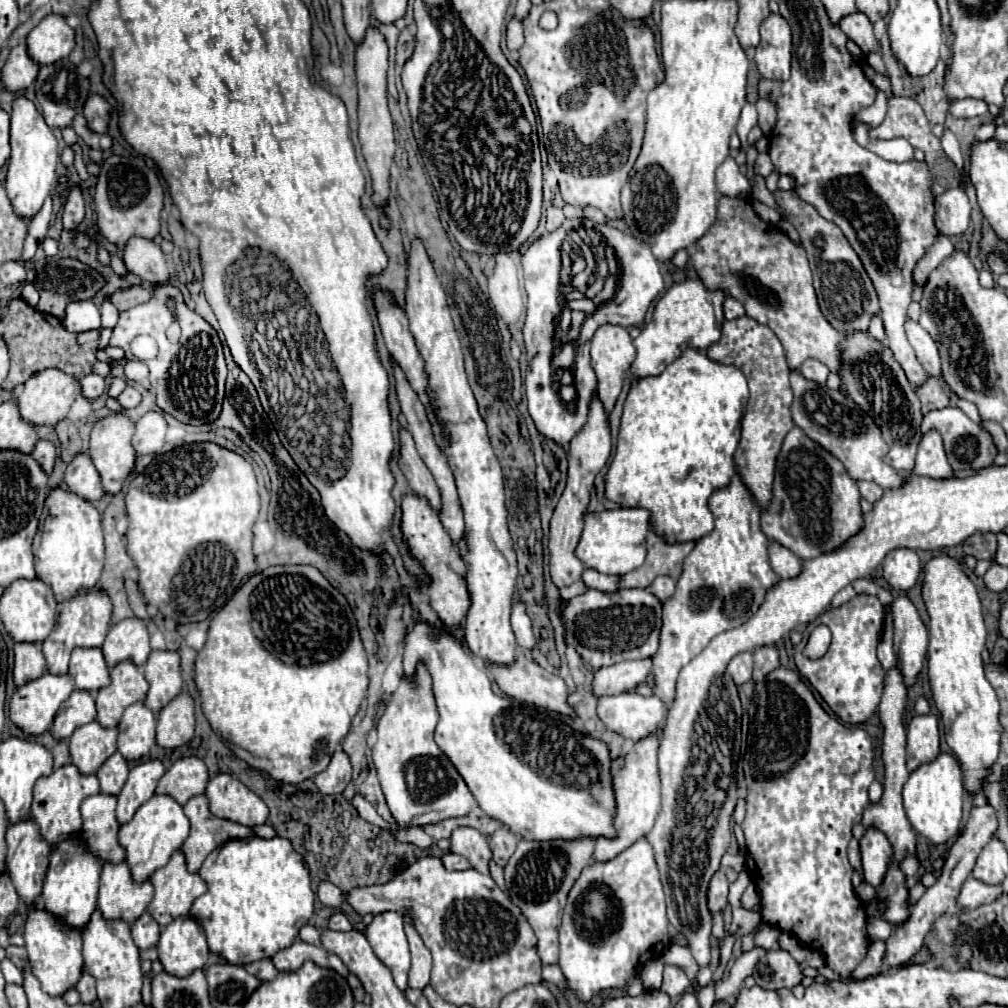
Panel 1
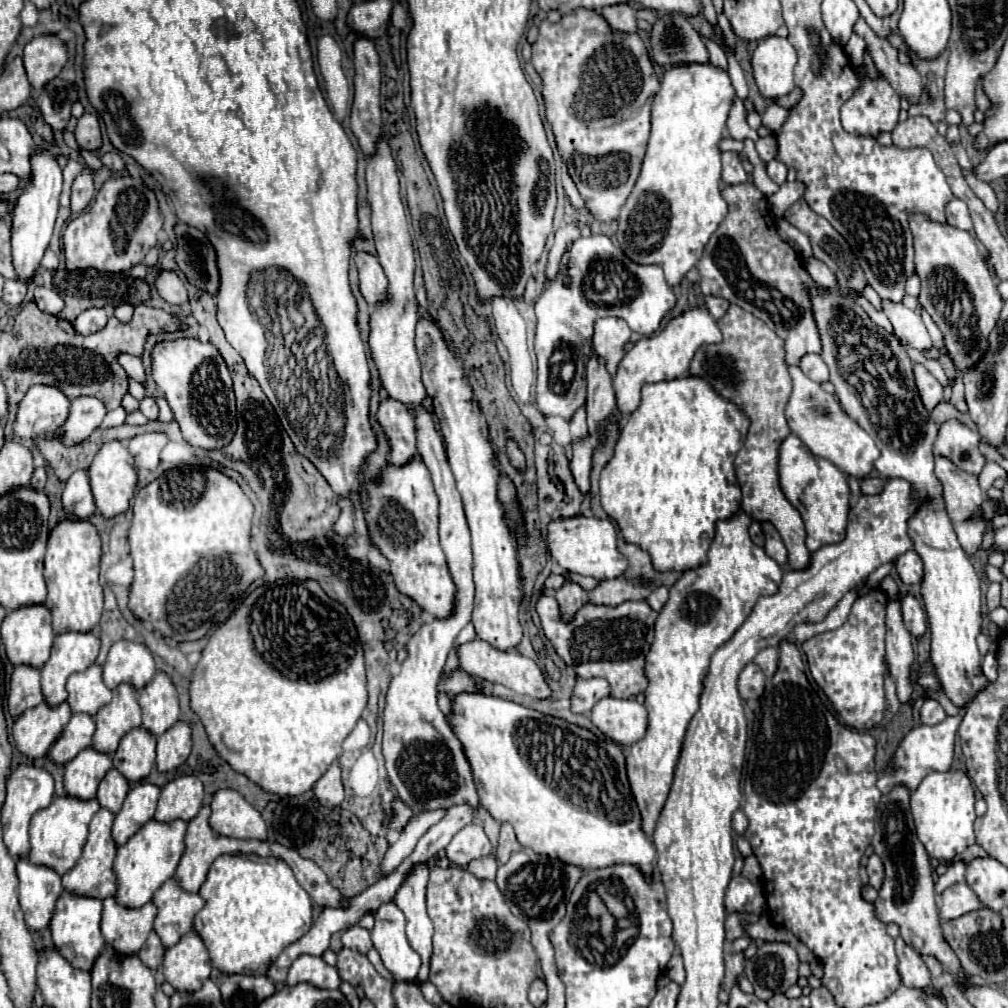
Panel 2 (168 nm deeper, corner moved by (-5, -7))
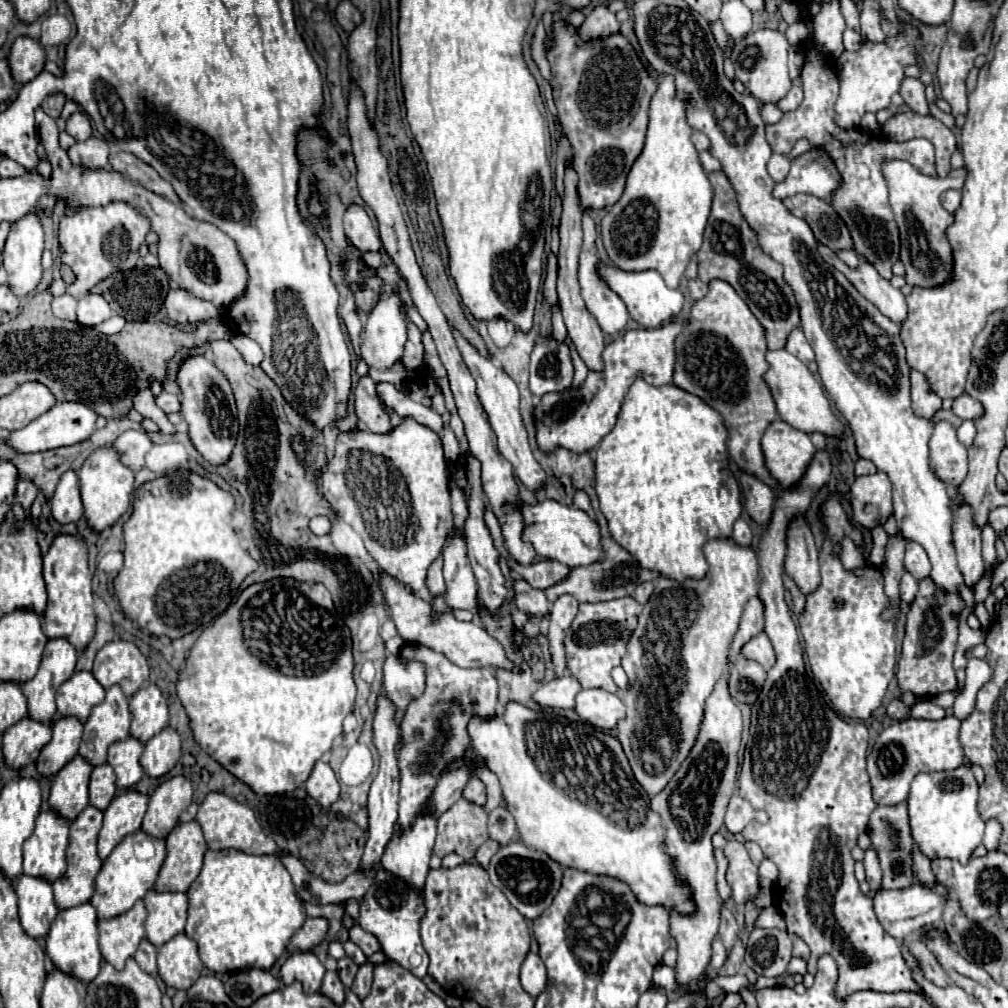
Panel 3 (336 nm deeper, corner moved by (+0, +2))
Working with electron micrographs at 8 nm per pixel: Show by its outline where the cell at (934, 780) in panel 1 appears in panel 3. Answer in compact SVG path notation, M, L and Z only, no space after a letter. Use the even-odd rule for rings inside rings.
M969 766L949 772L917 774L909 792L909 824L915 846L929 858L951 858L967 864L983 840L985 822L977 810L979 784Z

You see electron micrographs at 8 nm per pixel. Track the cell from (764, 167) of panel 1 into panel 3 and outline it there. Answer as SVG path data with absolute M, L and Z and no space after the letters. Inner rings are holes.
M773 154L771 160L769 160L769 164L767 164L767 168L769 168L769 176L775 182L781 182L789 174L789 158L783 156L783 154Z

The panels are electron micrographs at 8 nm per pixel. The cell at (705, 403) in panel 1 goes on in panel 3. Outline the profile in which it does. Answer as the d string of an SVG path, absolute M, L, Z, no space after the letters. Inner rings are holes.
M635 380L635 384L629 388L629 392L623 398L621 410L617 414L617 424L597 446L595 490L597 490L601 512L607 518L607 526L609 526L613 540L617 540L617 544L621 544L641 564L641 568L659 572L659 574L663 574L671 580L679 580L679 582L683 582L687 578L695 578L695 580L705 578L709 566L707 566L707 560L703 556L703 544L707 540L713 540L713 538L731 538L733 524L741 514L739 484L737 484L735 476L731 474L731 470L727 468L727 432L725 432L725 424L721 420L721 414L713 412L713 408L709 408L701 398L697 398L697 396L693 396L693 394L673 386L673 384L655 388L655 386L647 384L645 380Z

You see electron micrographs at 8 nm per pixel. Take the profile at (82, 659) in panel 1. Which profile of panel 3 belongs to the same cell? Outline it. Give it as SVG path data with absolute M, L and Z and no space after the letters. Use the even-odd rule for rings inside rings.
M77 672L57 690L57 712L59 716L75 716L85 722L89 718L91 708L101 704L103 698L105 690L93 678L93 674Z

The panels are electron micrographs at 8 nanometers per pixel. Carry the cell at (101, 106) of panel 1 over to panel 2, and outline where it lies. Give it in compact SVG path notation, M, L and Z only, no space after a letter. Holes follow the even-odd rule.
M84 113L78 119L78 127L76 127L74 135L76 135L76 141L80 143L80 147L86 151L98 151L102 147L100 123L94 113Z

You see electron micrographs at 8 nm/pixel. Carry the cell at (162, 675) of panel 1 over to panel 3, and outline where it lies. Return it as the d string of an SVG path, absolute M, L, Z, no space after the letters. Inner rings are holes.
M147 684L137 694L133 694L129 700L129 710L133 716L131 736L143 744L167 726L167 702L155 684Z

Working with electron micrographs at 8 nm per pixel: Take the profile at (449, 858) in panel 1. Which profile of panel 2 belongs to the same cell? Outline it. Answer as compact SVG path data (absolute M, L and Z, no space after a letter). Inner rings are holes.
M488 855L488 857L482 857L482 859L470 861L466 869L468 869L474 877L478 877L478 879L494 879L494 877L496 877L496 867L498 867L498 865L496 865L494 857Z

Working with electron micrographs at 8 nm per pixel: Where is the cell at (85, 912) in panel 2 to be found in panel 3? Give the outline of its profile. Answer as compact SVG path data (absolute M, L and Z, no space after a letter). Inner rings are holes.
M81 904L69 910L61 910L47 934L47 954L57 970L71 974L73 978L89 984L95 980L101 968L101 950L97 944L97 912L91 904Z

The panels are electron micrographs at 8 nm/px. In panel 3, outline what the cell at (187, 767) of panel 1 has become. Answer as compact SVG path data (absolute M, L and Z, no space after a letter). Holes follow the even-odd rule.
M185 776L163 782L149 798L141 830L153 838L165 838L179 824L179 814L191 804L191 796L193 788Z

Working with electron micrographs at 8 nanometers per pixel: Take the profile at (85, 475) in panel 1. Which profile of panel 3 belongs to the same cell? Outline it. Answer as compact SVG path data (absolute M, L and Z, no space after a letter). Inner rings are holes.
M67 470L53 494L51 502L51 514L59 524L71 524L77 522L83 516L83 504L79 494L79 478L73 470Z

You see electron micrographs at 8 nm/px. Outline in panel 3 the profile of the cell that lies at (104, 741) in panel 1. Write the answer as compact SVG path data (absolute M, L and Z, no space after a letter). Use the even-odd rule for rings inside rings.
M75 756L55 776L49 806L69 822L73 822L89 804L87 786L91 770L93 770L91 764L87 764L81 756Z

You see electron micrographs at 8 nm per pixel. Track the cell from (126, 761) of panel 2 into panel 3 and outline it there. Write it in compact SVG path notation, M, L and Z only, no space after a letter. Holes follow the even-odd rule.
M127 738L123 742L111 744L107 762L115 770L117 788L121 790L131 788L141 780L143 776L143 768L139 764L141 754L143 754L143 744L137 738Z

